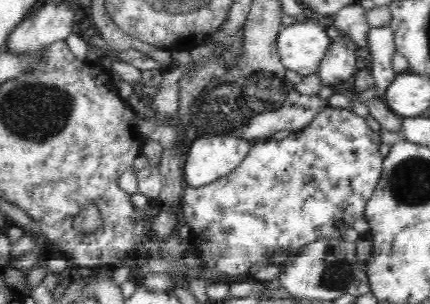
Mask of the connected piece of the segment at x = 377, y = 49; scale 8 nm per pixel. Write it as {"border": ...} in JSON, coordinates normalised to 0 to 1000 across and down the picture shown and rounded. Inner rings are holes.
{"border":[[[898,86],[865,89],[856,118],[858,197],[865,201],[863,243],[872,260],[872,289],[881,332],[898,316],[909,270],[923,250],[914,224],[914,184],[923,171],[914,102]]]}

